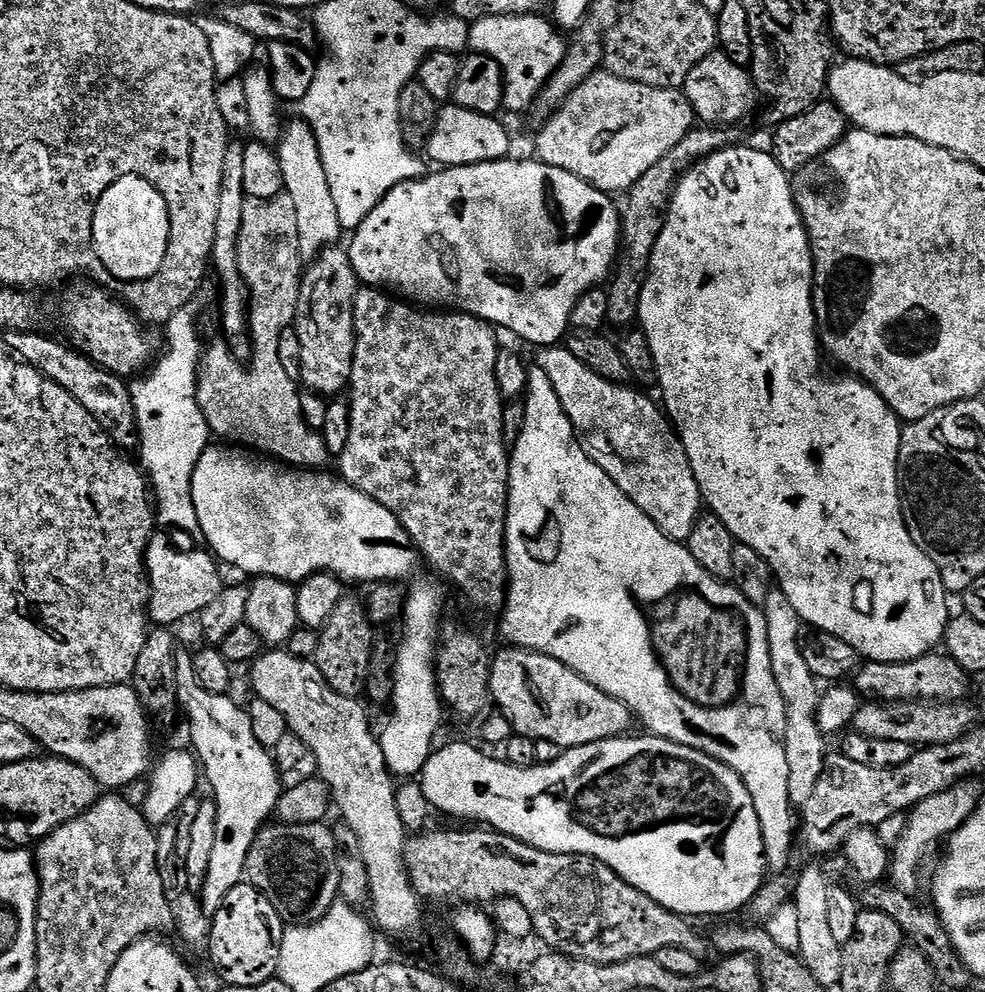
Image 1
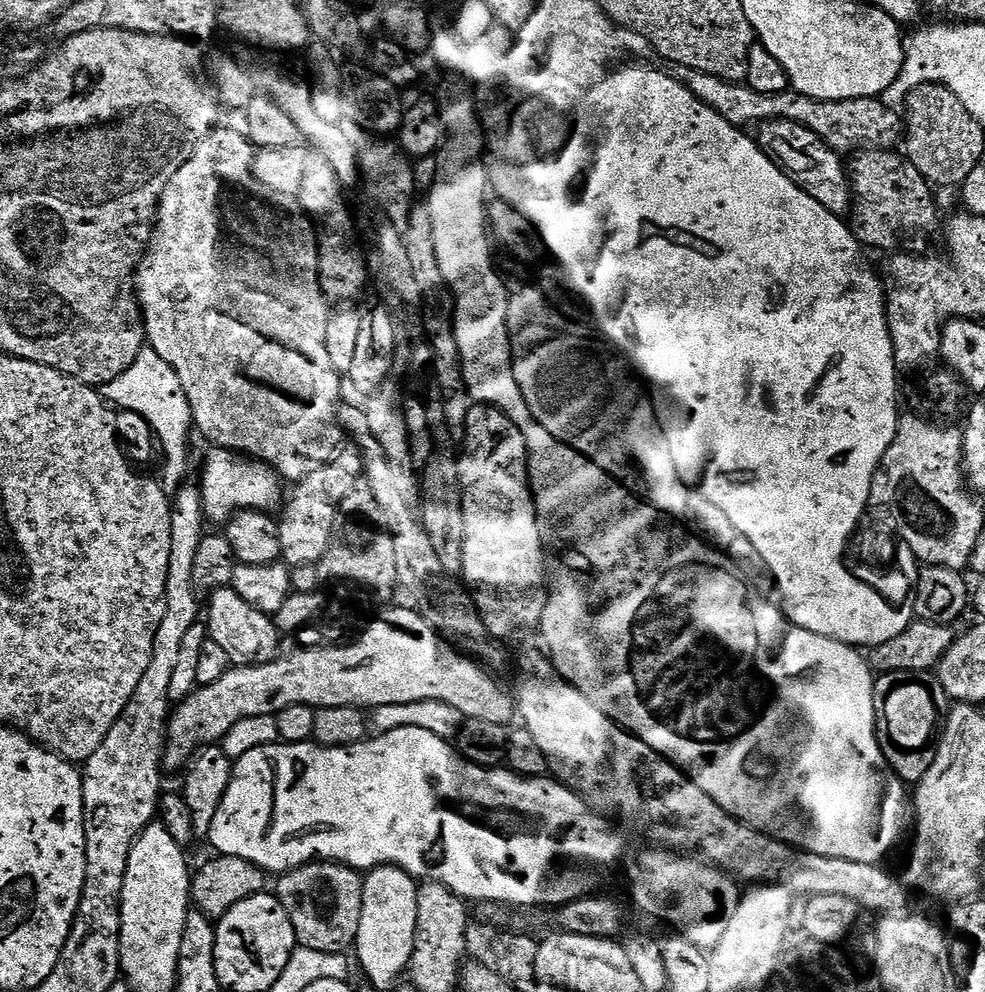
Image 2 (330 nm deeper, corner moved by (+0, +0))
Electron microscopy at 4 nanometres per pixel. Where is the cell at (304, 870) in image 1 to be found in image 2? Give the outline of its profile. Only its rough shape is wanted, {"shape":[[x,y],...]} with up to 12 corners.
{"shape":[[304,864],[274,887],[301,948],[347,953],[361,873]]}

